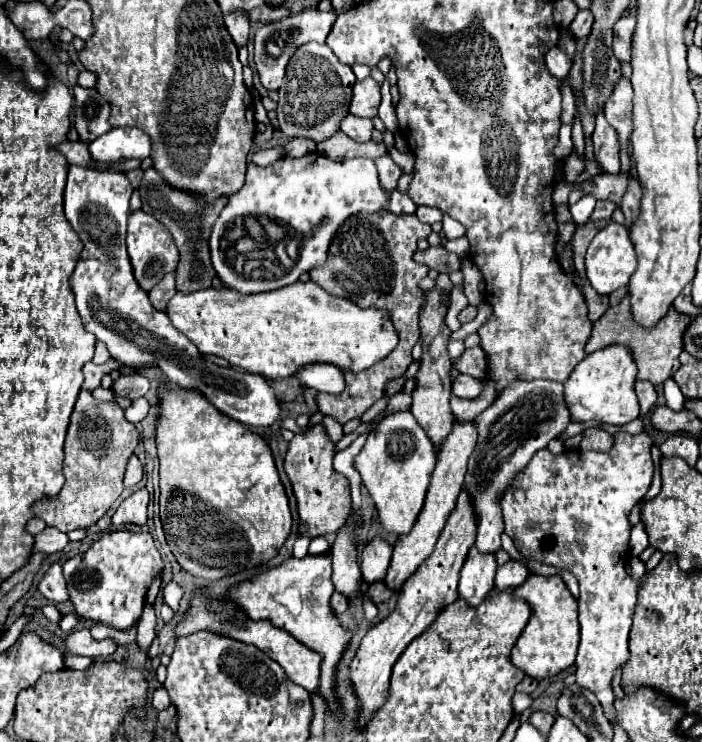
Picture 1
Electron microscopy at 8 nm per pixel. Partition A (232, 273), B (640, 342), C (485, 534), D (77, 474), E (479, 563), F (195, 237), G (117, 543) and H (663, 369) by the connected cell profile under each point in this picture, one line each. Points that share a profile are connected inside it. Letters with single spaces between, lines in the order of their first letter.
A
B H
C
D
E
F
G

